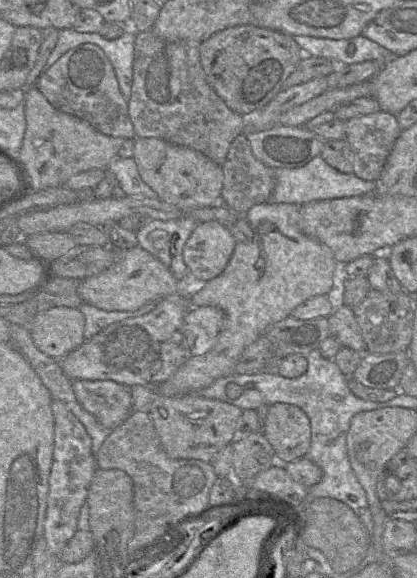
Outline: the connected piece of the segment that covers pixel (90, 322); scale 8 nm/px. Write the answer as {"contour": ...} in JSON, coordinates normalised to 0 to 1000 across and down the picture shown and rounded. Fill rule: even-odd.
{"contour":[[[360,522],[321,538],[254,538],[221,529],[211,524],[189,528],[189,538],[204,548],[204,588],[221,585],[271,559],[307,550],[326,550],[360,542],[379,522]]]}

